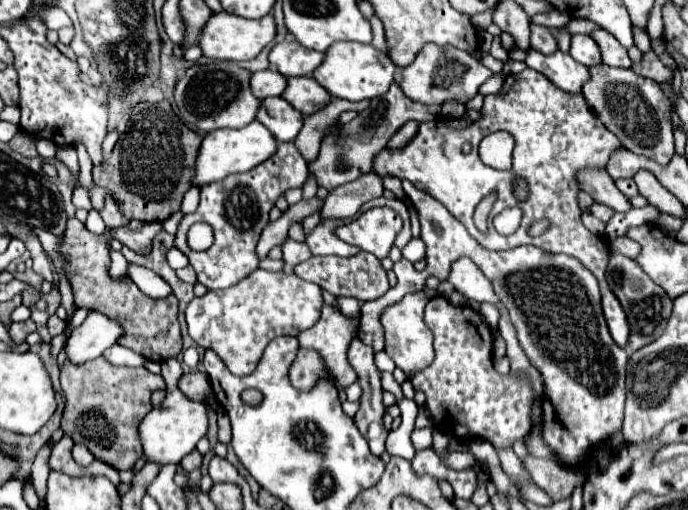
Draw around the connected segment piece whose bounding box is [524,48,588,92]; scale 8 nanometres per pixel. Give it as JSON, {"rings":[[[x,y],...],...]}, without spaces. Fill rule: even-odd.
{"rings":[[[534,48],[526,52],[528,68],[534,68],[542,72],[550,82],[554,82],[558,88],[566,92],[582,92],[582,82],[588,78],[588,68],[578,64],[570,54],[556,50],[554,54],[542,54]]]}

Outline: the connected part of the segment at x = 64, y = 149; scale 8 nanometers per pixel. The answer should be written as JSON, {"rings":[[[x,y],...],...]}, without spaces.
{"rings":[[[58,146],[56,149],[56,157],[68,167],[77,181],[76,187],[79,187],[80,167],[75,148],[73,146]]]}

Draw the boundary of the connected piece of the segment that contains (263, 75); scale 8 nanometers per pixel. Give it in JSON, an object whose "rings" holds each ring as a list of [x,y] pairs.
{"rings":[[[270,68],[262,72],[254,72],[250,80],[252,90],[286,90],[286,84],[288,84],[288,78]]]}

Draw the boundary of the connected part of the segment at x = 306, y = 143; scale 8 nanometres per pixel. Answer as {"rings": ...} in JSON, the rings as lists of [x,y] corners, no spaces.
{"rings":[[[332,98],[332,102],[318,110],[316,114],[308,116],[304,120],[304,126],[300,130],[300,134],[296,136],[294,144],[298,148],[298,152],[302,154],[302,158],[306,162],[310,162],[312,158],[318,156],[320,152],[320,142],[322,142],[322,136],[324,136],[324,130],[334,124],[334,120],[346,112],[346,110],[356,110],[356,112],[362,112],[370,102],[350,102],[350,100],[336,100]]]}

